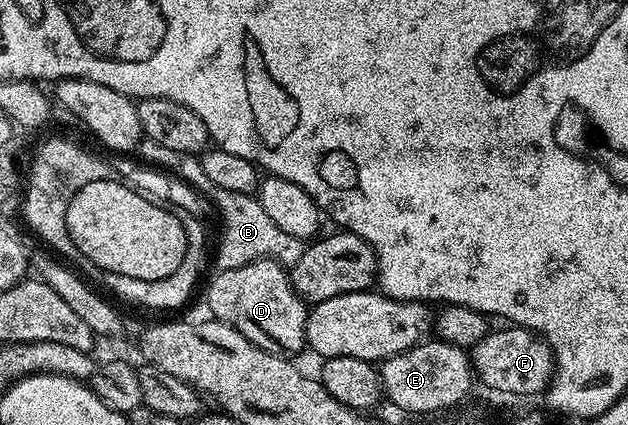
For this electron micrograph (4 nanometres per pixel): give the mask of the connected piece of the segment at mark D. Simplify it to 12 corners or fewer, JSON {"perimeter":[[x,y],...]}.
{"perimeter":[[273,259],[217,271],[216,322],[264,351],[306,350],[309,307]]}

